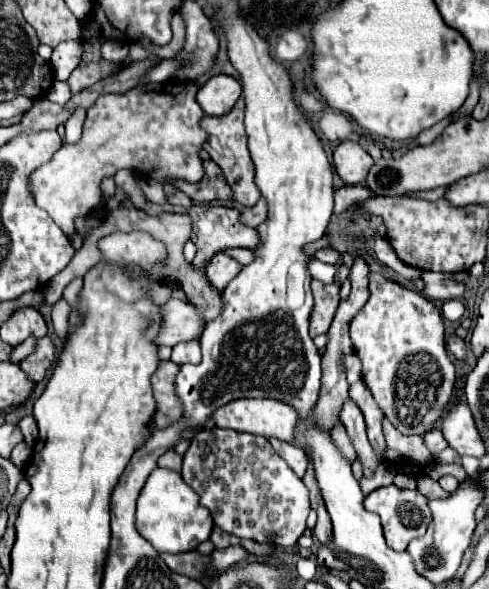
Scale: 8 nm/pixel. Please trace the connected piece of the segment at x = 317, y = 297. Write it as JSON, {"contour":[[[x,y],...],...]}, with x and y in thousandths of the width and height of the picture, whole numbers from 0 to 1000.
{"contour":[[[638,475],[638,499],[642,499],[642,530],[634,540],[638,574],[671,564],[683,530],[691,523],[691,496],[695,496],[695,486],[687,479],[658,482],[650,475]]]}

